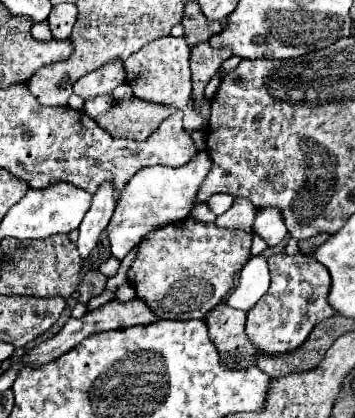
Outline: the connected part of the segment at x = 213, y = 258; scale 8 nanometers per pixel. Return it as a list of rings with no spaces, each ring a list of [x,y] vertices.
[[[186,217],[148,233],[138,245],[136,259],[128,271],[128,283],[158,317],[204,319],[230,291],[234,273],[250,259],[252,231],[222,229],[216,223],[202,223]]]

